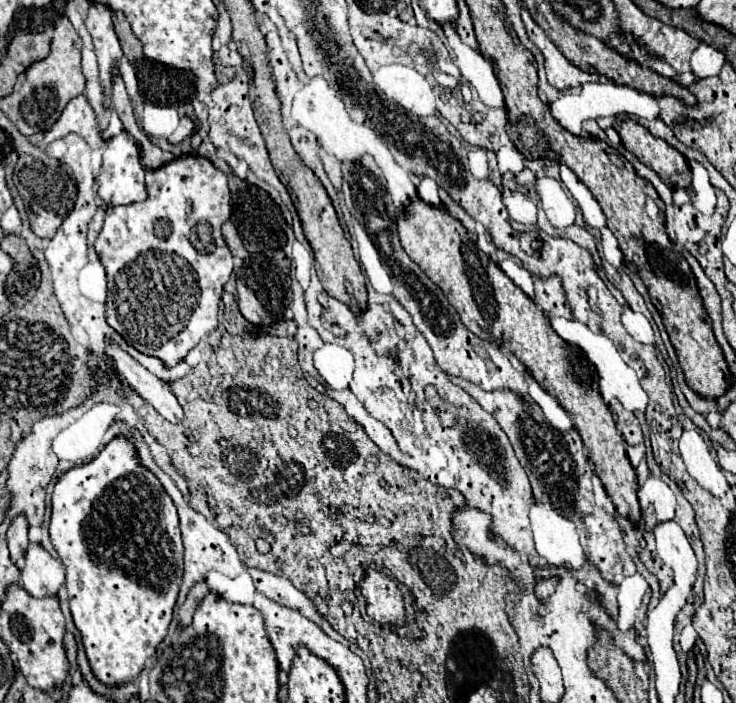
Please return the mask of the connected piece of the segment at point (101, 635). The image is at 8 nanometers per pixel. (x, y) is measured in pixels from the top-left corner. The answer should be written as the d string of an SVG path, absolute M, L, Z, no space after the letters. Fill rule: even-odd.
M116 435L100 453L98 457L94 457L92 461L72 467L68 471L64 471L56 485L54 485L54 493L52 493L52 519L50 519L50 539L54 549L58 551L60 561L66 567L66 585L68 585L68 597L70 597L70 611L72 611L72 619L82 635L82 643L88 655L88 661L94 669L94 673L98 673L98 679L106 685L122 685L132 681L144 667L146 659L150 655L154 655L158 643L164 639L170 619L172 619L172 609L178 597L178 587L182 581L182 539L180 539L180 527L178 527L178 513L176 507L170 499L170 495L164 491L162 483L158 481L158 477L146 469L140 459L138 459L138 449L136 445L126 437L126 435Z

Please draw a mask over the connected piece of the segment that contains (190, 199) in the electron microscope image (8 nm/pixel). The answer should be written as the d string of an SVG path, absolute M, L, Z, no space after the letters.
M184 155L162 169L146 171L146 187L146 201L114 207L106 213L94 249L110 283L108 325L140 353L160 359L164 367L174 367L218 327L218 305L234 267L234 257L220 233L222 223L230 219L230 189L228 177L202 155Z

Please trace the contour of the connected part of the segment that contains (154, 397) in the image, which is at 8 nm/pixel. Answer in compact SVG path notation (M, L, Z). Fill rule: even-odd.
M110 341L106 343L108 343L106 351L112 355L120 377L164 419L168 419L170 423L182 423L184 411L178 399L174 397L174 393L170 391L170 387L164 381L160 381L156 375L152 375L148 369L144 369L138 361L134 361L128 353L124 353L120 347L112 345Z

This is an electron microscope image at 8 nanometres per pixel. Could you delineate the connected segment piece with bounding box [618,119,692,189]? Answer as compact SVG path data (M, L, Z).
M624 119L618 127L622 145L634 153L644 165L654 169L670 187L690 187L690 167L682 153L678 153L664 139L654 137L646 127L632 119Z

